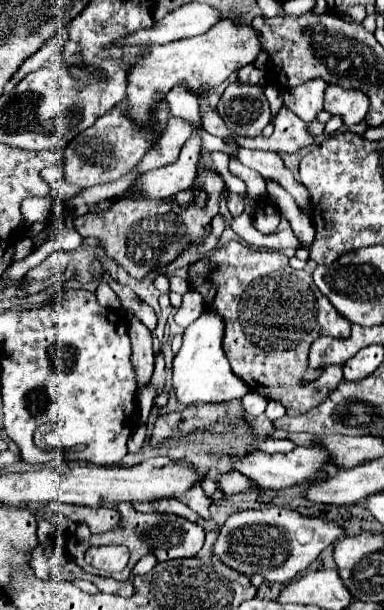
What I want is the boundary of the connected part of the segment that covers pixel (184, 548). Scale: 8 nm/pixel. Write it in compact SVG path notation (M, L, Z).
M127 502L121 504L121 506L117 506L117 510L121 512L121 518L123 518L121 530L111 530L111 532L101 534L101 536L91 536L87 542L75 542L75 546L71 548L71 554L73 554L75 562L83 570L91 572L91 566L87 566L85 560L83 560L83 554L89 548L89 544L95 544L95 546L103 546L103 544L123 544L123 546L129 548L129 552L131 552L129 566L125 566L123 572L109 574L111 578L115 578L119 582L129 580L133 566L145 554L155 554L163 562L163 560L171 560L171 558L189 558L189 556L195 556L201 550L201 546L203 546L203 540L205 540L203 528L197 526L197 524L193 524L193 522L189 522L189 520L185 520L185 518L181 518L181 516L175 516L175 514L157 514L157 512L155 514L141 514L141 512L137 512Z

